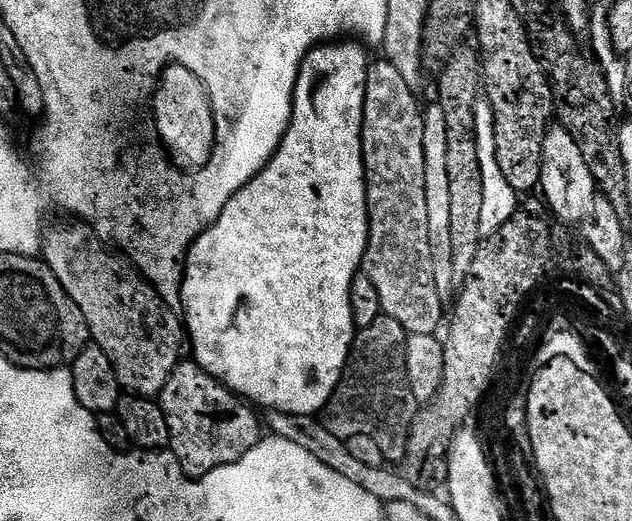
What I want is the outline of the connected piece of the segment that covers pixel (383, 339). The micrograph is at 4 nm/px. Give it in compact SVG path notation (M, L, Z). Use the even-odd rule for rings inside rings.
M382 313L370 325L359 328L353 337L350 360L347 362L344 379L334 398L335 401L326 405L320 415L320 422L326 427L326 431L347 440L349 434L356 432L360 425L353 405L362 404L374 415L390 413L391 415L383 421L382 429L391 435L378 438L376 445L385 458L382 459L392 465L403 462L407 453L407 421L420 407L419 398L407 380L405 356L407 336L407 331L397 316L390 313Z

